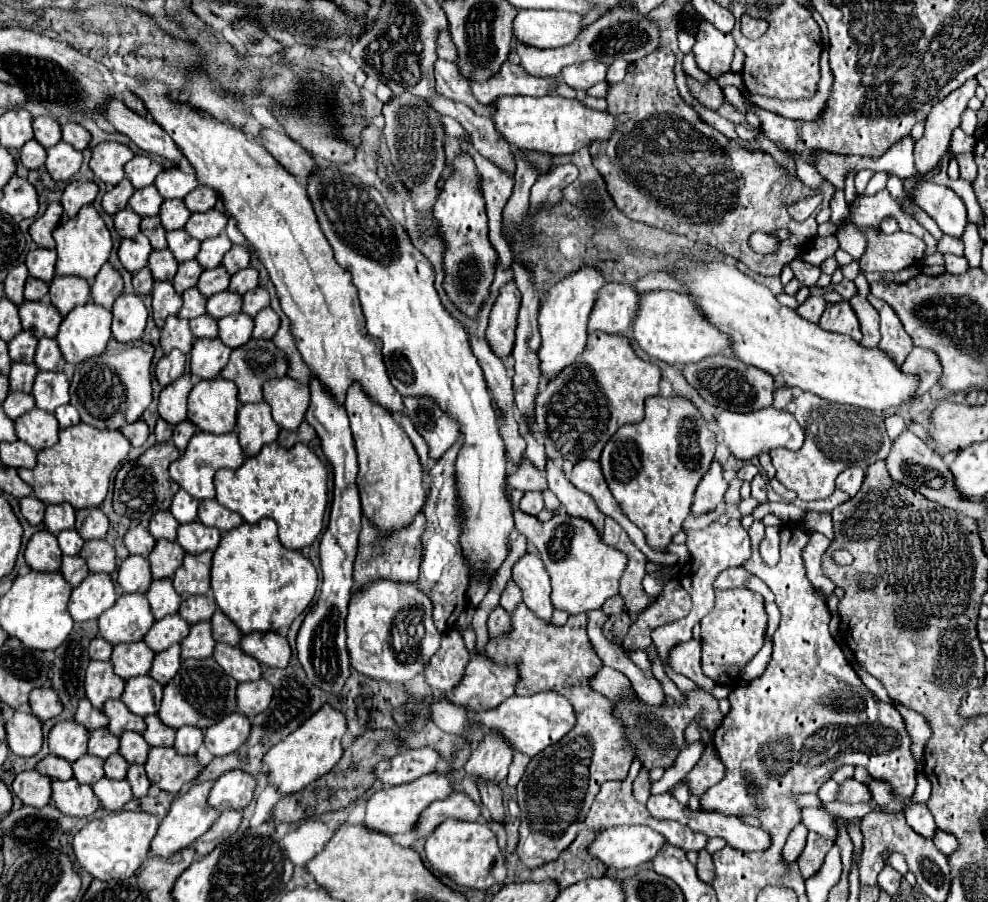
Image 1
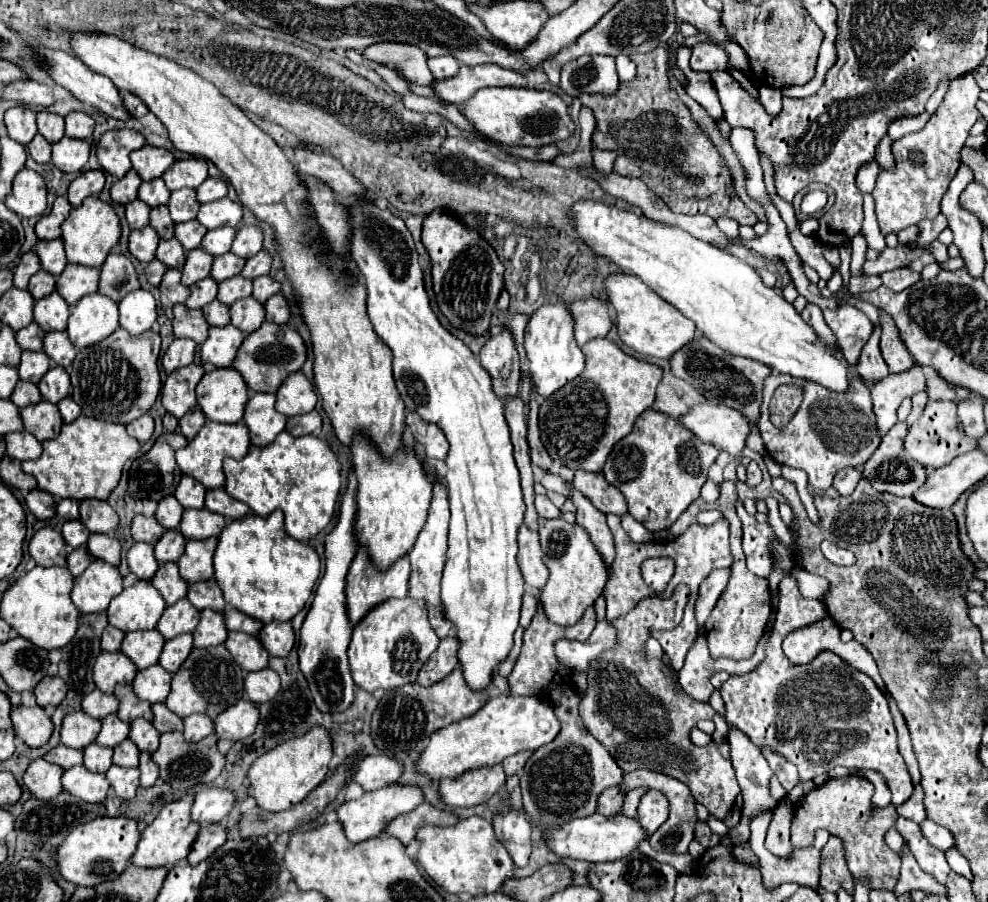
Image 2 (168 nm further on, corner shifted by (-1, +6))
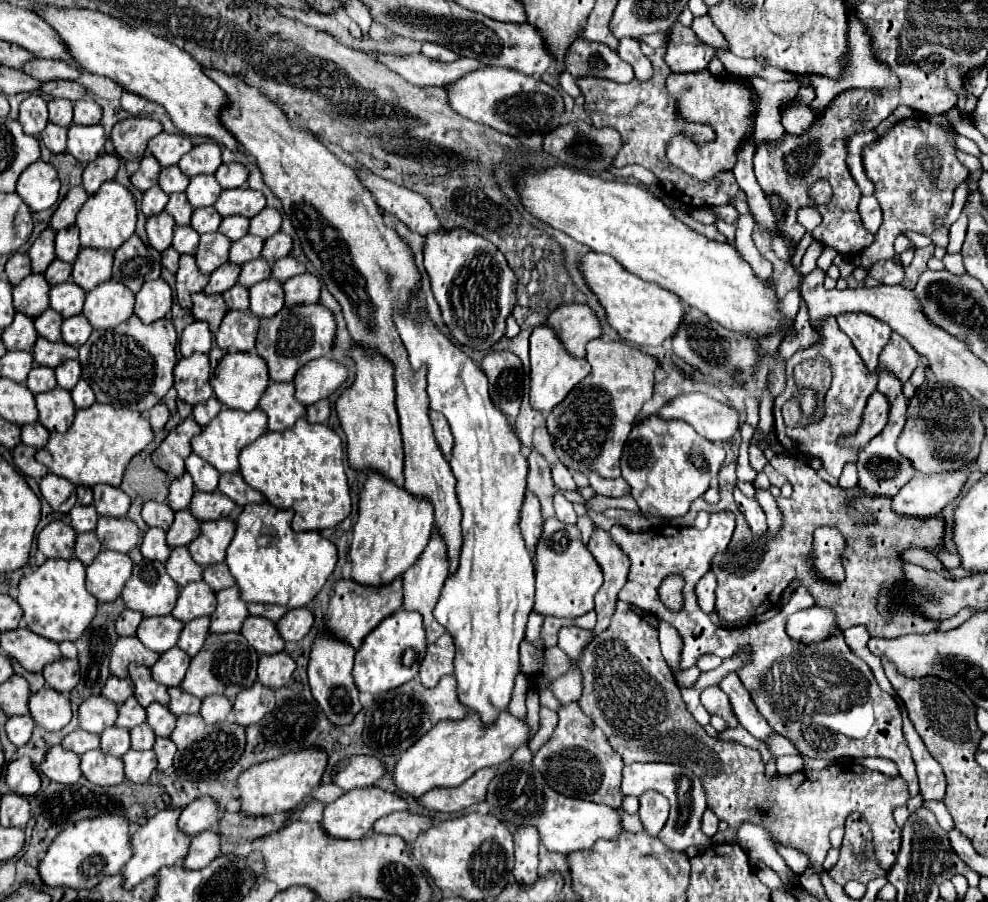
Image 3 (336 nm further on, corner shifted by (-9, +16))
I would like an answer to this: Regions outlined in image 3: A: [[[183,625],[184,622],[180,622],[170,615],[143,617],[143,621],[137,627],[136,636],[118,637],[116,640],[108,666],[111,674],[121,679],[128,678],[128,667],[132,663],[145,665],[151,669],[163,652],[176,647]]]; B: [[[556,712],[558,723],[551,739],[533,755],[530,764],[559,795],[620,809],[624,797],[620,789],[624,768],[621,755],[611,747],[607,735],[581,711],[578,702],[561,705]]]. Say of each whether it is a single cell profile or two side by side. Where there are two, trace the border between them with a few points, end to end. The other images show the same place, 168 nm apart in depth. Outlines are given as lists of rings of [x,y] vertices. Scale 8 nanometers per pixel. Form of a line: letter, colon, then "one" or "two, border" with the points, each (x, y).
A: two, border (136, 634), (138, 640), (145, 647), (160, 654)
B: one

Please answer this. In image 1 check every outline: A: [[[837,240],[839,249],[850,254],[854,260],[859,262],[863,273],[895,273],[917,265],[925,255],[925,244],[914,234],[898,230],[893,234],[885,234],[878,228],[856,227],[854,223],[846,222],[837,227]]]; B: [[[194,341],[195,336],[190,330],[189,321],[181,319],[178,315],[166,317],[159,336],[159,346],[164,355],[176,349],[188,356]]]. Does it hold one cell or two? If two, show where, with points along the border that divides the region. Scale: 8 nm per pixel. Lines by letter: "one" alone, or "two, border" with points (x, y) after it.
A: two, border (859, 227), (858, 230), (865, 240), (865, 247), (858, 260)
B: one

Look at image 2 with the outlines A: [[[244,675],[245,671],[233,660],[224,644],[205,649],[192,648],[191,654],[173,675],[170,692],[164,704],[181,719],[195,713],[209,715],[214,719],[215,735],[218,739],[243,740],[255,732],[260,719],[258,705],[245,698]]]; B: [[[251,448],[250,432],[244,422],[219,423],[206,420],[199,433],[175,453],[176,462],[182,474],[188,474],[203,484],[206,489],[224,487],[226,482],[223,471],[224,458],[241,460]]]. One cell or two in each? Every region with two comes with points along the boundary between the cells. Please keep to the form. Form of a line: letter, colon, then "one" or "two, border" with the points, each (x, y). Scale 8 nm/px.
A: two, border (244, 698), (229, 705), (214, 719)
B: one

